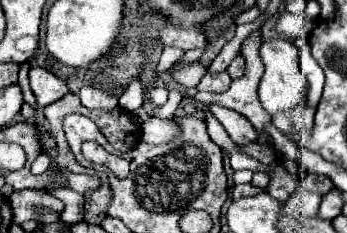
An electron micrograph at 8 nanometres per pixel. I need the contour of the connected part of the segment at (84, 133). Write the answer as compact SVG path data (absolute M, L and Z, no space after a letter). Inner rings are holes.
M70 114L64 118L64 134L66 134L66 140L68 140L68 146L74 154L74 158L82 156L80 154L80 146L82 142L86 140L92 140L92 142L98 142L100 146L104 146L108 152L116 154L116 150L106 142L106 138L102 136L102 132L82 114Z

